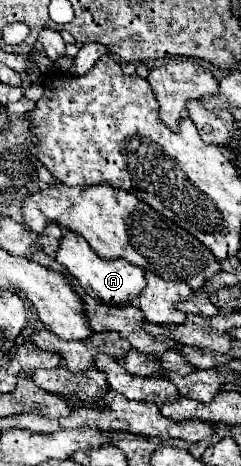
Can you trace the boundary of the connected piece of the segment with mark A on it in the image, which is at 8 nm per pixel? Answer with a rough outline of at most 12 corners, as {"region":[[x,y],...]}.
{"region":[[64,230],[56,262],[106,304],[146,286],[142,268],[100,258]]}

